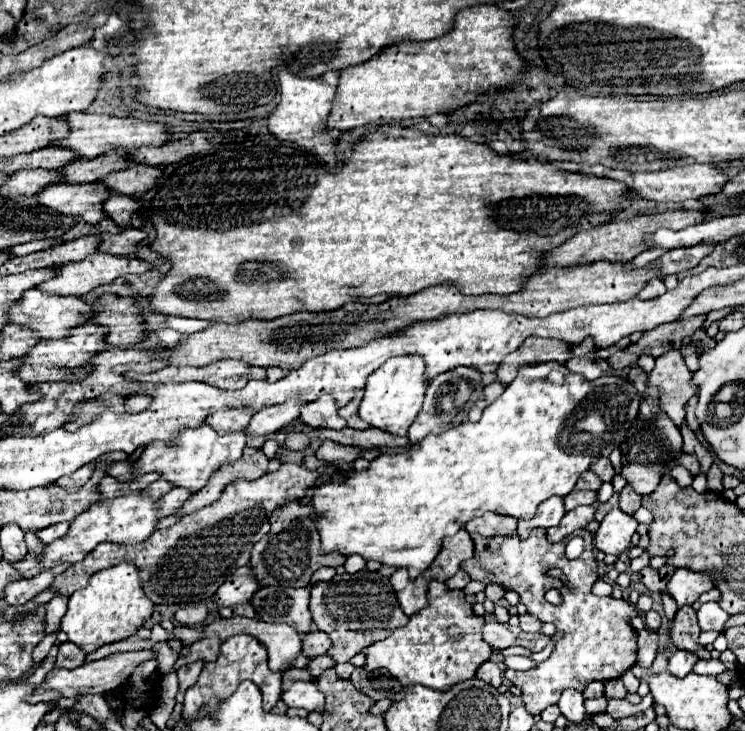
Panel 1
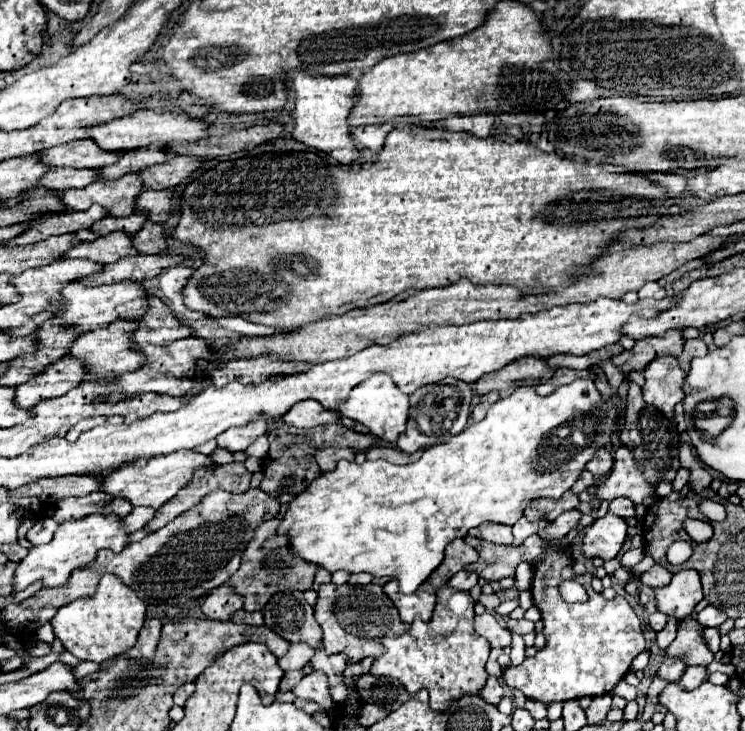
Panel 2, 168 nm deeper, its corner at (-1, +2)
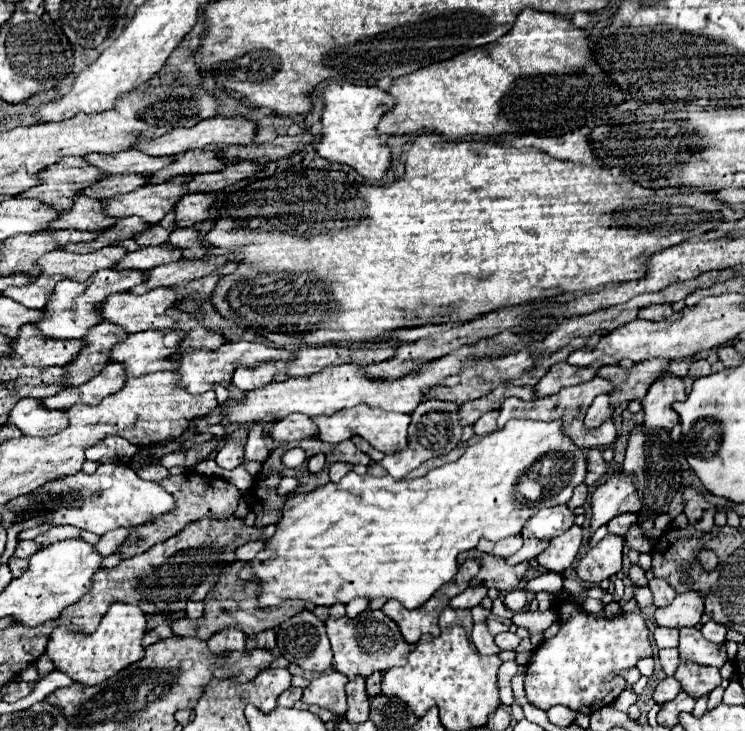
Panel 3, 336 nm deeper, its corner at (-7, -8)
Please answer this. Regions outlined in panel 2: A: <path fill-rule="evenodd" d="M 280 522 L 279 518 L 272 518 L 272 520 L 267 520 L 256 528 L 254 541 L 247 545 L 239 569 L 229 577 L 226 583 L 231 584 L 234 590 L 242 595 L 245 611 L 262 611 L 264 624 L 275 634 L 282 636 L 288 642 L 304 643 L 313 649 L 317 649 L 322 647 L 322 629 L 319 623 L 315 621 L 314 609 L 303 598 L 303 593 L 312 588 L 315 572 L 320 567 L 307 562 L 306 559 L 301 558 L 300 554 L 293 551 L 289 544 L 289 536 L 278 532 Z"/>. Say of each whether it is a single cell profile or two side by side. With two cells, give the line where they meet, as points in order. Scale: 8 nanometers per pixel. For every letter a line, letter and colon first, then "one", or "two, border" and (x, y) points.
A: two, border (303, 592), (299, 589), (277, 592), (262, 607), (262, 610)

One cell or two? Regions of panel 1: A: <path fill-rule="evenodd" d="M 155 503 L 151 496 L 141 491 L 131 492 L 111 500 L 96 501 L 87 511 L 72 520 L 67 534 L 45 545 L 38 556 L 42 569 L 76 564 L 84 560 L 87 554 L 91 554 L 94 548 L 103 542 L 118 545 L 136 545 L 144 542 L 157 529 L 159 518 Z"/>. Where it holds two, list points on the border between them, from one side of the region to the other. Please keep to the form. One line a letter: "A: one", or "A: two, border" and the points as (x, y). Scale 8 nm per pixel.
A: one

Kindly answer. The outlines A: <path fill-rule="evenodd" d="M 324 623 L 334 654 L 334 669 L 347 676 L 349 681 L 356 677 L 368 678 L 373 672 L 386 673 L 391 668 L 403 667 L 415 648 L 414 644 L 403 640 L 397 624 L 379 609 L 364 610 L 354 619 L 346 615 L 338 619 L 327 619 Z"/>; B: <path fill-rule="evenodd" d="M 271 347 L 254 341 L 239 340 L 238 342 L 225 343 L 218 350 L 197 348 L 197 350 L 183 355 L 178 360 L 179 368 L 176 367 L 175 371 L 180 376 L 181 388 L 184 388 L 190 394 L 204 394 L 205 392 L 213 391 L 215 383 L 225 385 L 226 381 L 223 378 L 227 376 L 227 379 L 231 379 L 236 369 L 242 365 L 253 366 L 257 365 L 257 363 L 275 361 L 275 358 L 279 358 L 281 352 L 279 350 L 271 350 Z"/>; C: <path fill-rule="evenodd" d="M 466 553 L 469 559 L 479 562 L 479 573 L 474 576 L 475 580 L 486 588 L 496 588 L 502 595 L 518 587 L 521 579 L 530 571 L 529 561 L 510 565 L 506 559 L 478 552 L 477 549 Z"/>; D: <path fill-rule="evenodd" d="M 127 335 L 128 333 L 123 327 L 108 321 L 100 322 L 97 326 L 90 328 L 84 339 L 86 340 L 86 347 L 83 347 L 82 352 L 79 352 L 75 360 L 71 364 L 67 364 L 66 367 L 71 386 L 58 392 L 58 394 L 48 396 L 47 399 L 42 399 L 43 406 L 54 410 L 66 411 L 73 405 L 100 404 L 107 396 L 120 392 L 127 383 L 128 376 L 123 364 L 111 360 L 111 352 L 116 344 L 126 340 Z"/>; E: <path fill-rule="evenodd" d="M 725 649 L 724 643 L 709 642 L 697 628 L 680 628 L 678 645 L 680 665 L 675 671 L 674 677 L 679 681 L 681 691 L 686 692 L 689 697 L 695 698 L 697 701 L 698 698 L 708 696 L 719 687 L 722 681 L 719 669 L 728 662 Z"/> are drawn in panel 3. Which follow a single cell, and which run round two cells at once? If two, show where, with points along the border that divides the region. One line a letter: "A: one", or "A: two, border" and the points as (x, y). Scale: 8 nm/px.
A: one
B: one
C: one
D: two, border (112, 361), (90, 379), (80, 385), (71, 386)
E: two, border (680, 663), (694, 662), (718, 669)

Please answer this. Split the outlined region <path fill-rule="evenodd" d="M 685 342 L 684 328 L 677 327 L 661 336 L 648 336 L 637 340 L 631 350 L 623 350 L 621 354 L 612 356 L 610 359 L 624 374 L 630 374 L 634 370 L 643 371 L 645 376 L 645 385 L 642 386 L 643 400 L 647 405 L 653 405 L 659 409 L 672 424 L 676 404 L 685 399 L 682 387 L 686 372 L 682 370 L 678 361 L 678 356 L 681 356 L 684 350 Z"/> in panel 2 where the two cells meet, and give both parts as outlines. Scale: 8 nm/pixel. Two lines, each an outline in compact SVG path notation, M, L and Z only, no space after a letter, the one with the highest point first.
M677 327L668 330L661 336L648 336L637 340L631 350L623 350L621 354L611 357L624 374L632 371L644 371L644 368L660 356L681 356L686 338L684 328Z
M660 356L655 358L655 361L650 362L644 368L645 385L642 386L643 400L647 405L653 405L659 409L669 421L674 423L674 408L676 404L685 399L683 383L686 377L686 372L679 365L678 357L676 356Z

